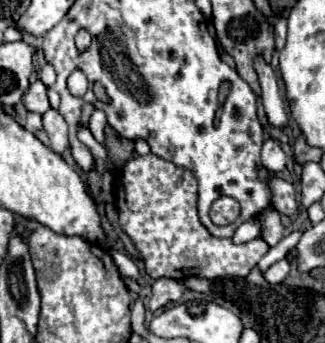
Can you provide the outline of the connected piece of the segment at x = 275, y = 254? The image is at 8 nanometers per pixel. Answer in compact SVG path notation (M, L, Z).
M296 229L296 231L292 231L288 237L284 237L276 247L272 247L262 259L260 259L260 263L258 263L258 267L260 267L260 271L264 271L266 267L270 267L272 263L276 263L276 261L280 261L280 259L284 259L286 257L286 253L300 241L300 235L302 235L302 229Z

